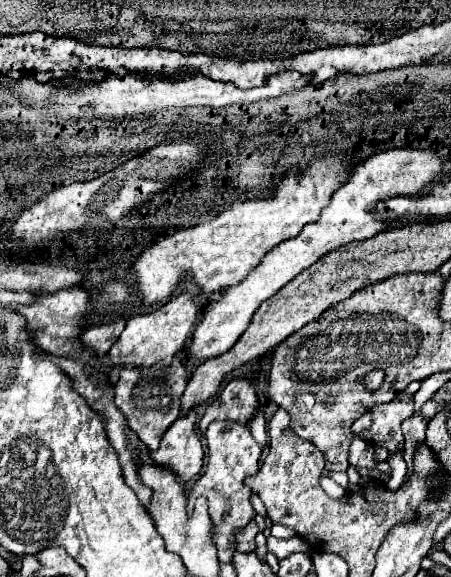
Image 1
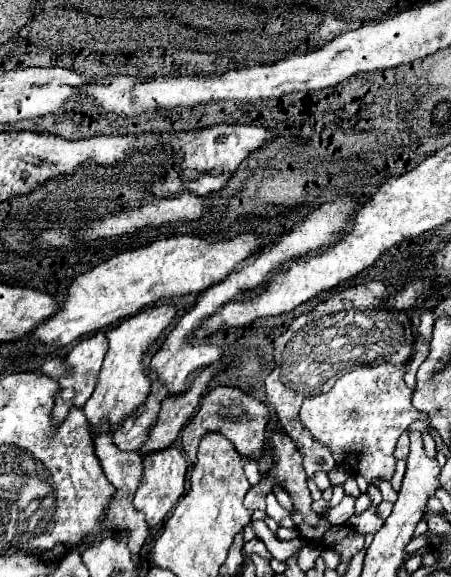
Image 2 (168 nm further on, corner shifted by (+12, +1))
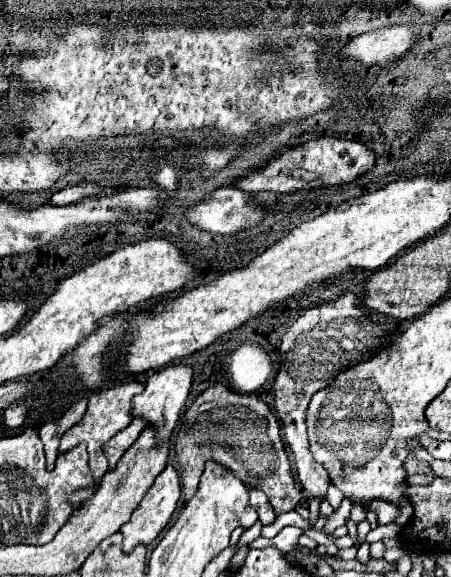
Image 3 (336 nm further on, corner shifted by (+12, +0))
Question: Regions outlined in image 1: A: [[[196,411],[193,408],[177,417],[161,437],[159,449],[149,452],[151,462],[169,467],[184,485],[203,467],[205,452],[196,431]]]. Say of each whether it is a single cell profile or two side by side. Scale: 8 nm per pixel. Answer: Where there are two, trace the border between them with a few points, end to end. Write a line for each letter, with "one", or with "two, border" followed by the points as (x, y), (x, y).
A: one

